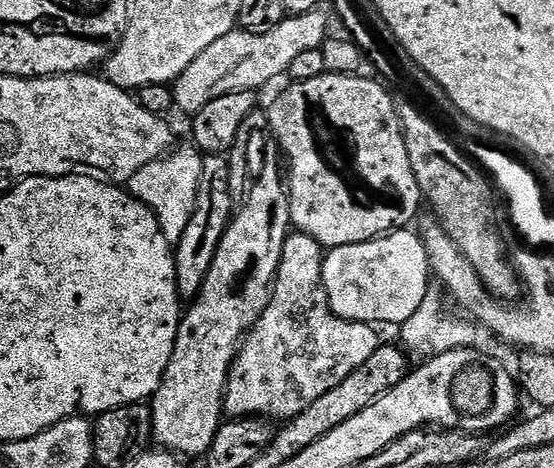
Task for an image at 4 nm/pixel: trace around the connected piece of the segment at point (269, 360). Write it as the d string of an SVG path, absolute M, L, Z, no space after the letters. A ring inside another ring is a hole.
M299 232L289 233L266 308L252 329L244 335L240 349L236 351L236 359L228 369L223 413L229 419L289 420L298 417L304 409L314 403L314 400L318 400L320 396L325 396L326 392L342 384L346 377L361 367L382 345L382 338L376 335L375 325L367 322L351 322L339 318L333 312L322 280L325 253L325 247L320 246L310 236Z

